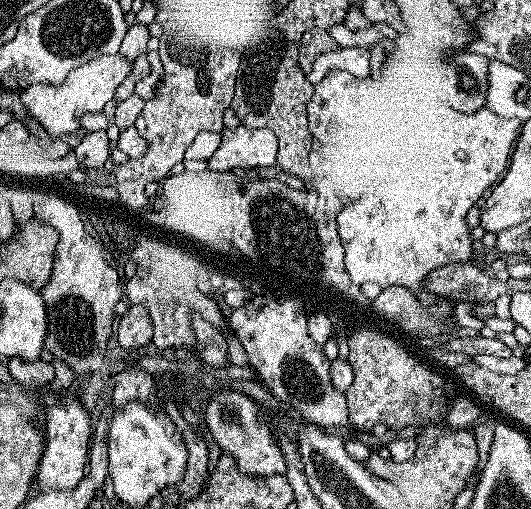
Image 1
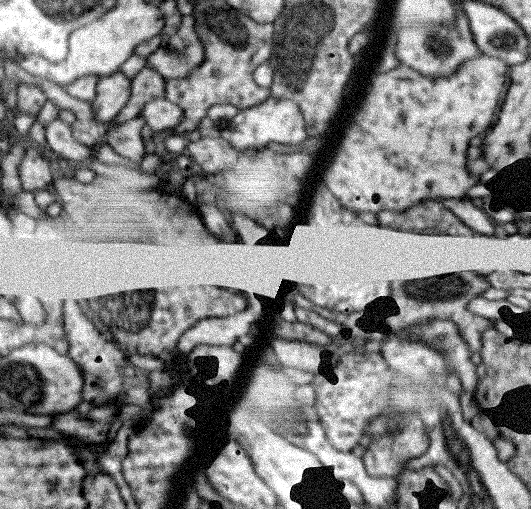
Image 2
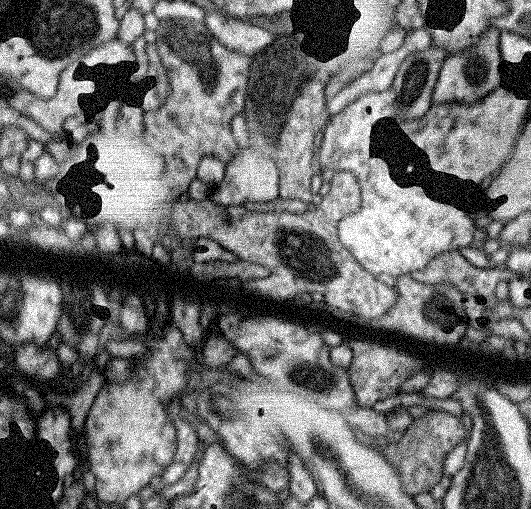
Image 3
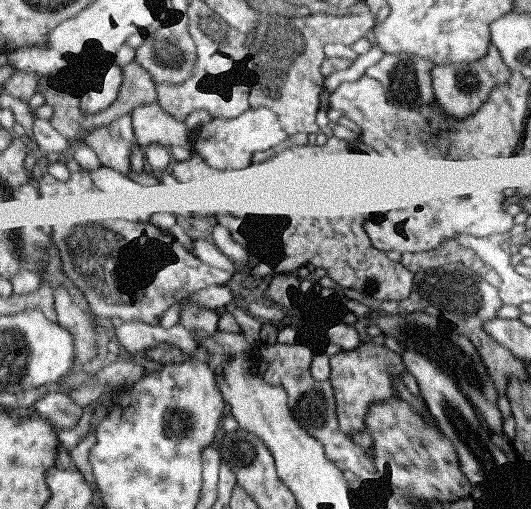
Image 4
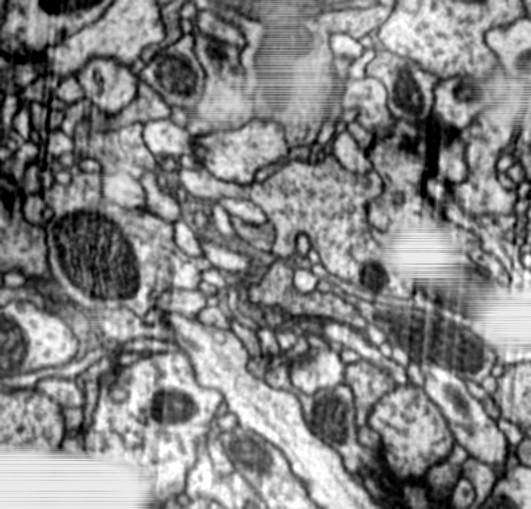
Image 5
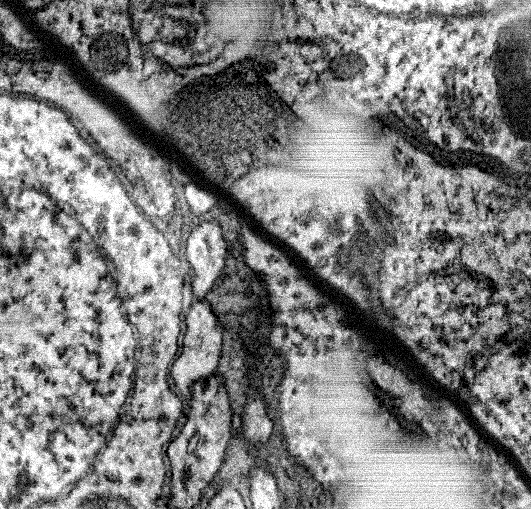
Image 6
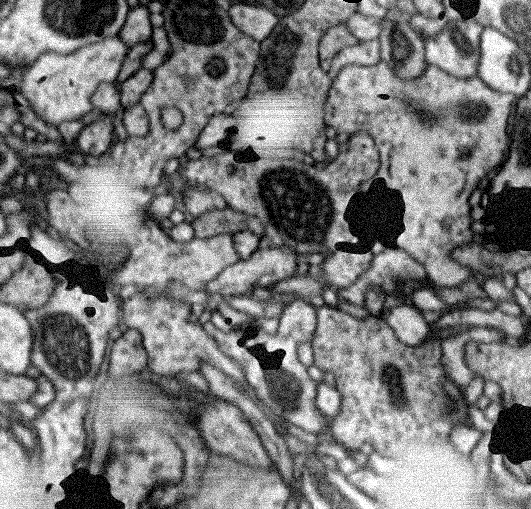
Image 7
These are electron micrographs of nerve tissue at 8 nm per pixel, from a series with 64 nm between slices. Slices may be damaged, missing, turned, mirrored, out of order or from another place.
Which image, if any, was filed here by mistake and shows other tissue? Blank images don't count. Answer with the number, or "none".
6

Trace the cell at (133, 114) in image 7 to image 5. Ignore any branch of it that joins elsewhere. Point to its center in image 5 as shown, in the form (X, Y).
(163, 138)

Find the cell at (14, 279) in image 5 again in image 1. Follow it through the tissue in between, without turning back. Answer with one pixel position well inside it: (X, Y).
(22, 206)

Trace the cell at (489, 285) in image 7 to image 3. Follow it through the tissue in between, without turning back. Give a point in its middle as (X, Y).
(511, 329)

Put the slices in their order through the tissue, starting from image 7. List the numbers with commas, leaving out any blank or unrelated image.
7, 1, 3, 2, 4, 5

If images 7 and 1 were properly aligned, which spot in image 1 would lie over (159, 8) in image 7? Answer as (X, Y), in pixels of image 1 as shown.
(151, 30)

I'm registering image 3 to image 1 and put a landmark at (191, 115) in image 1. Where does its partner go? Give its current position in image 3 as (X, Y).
(199, 123)

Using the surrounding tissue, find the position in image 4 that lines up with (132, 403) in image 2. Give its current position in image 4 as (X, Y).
(114, 383)

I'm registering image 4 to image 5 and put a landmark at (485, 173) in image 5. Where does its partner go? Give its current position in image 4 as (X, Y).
(491, 197)

